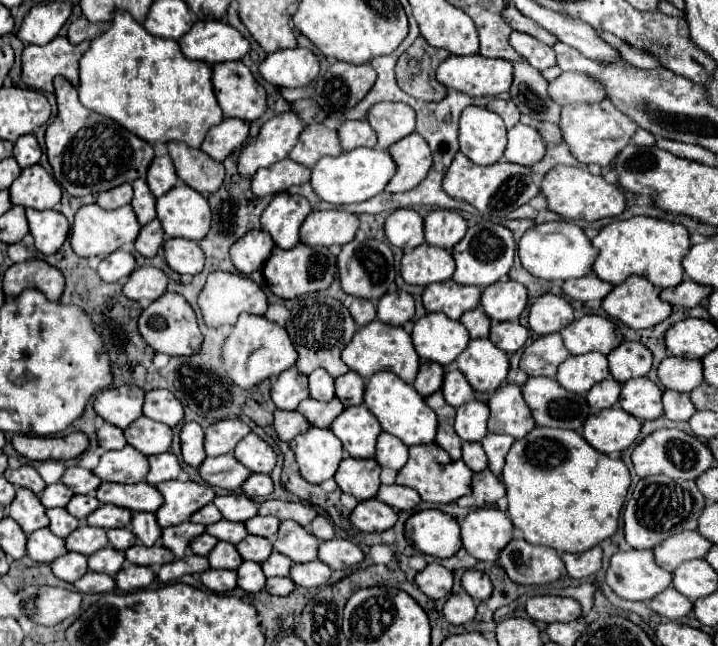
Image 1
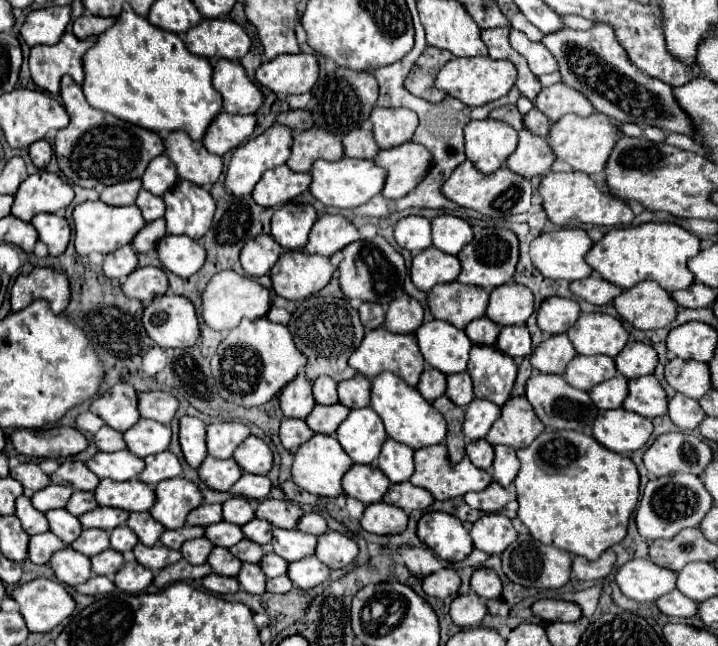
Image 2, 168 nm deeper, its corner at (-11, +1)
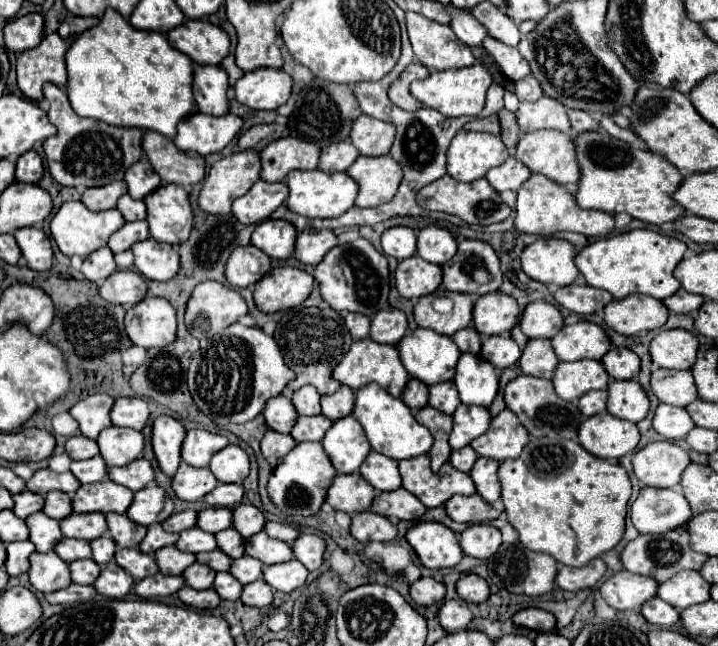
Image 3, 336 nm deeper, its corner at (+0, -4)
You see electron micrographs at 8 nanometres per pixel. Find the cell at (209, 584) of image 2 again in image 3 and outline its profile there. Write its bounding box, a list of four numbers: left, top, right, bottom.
[177,587,221,609]

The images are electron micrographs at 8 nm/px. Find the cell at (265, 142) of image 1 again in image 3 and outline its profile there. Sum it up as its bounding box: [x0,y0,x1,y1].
[199,149,261,213]

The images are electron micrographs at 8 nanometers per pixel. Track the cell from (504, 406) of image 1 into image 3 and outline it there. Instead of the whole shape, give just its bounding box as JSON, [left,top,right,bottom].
[471,409,529,461]

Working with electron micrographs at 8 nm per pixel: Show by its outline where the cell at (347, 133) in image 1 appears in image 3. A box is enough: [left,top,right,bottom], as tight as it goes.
[319,141,359,173]

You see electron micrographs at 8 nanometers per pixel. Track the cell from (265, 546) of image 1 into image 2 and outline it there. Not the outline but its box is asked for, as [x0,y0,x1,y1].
[230,540,264,562]

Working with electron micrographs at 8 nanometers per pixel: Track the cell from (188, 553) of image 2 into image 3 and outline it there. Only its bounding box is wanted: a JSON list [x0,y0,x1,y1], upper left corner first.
[155,545,197,575]

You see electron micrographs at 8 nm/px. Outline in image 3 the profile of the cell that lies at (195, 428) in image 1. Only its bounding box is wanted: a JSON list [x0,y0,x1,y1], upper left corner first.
[153,415,185,477]

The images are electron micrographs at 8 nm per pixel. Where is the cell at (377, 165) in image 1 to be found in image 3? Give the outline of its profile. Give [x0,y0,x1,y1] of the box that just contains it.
[287,169,359,217]

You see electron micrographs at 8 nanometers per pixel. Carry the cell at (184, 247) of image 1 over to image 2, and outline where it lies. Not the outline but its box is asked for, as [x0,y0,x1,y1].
[156,234,206,278]

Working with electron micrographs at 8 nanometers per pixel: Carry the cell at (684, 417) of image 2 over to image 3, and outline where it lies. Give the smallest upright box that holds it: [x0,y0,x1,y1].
[653,403,695,439]

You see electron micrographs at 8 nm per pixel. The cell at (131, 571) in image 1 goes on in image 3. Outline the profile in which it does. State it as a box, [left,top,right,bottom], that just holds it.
[93,561,135,599]

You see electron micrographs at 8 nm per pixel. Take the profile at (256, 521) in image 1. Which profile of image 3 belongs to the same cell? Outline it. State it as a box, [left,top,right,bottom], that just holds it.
[215,527,245,559]

